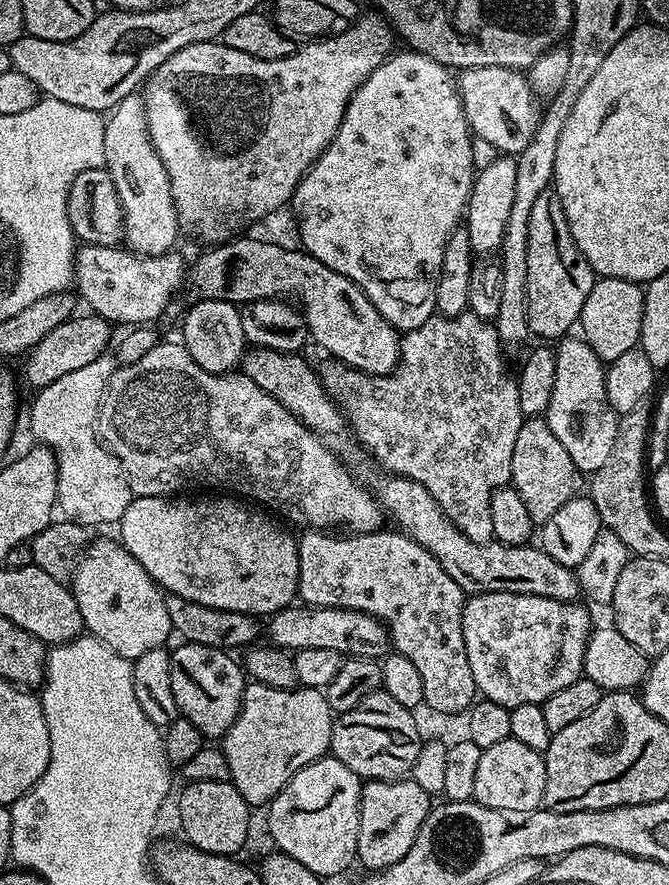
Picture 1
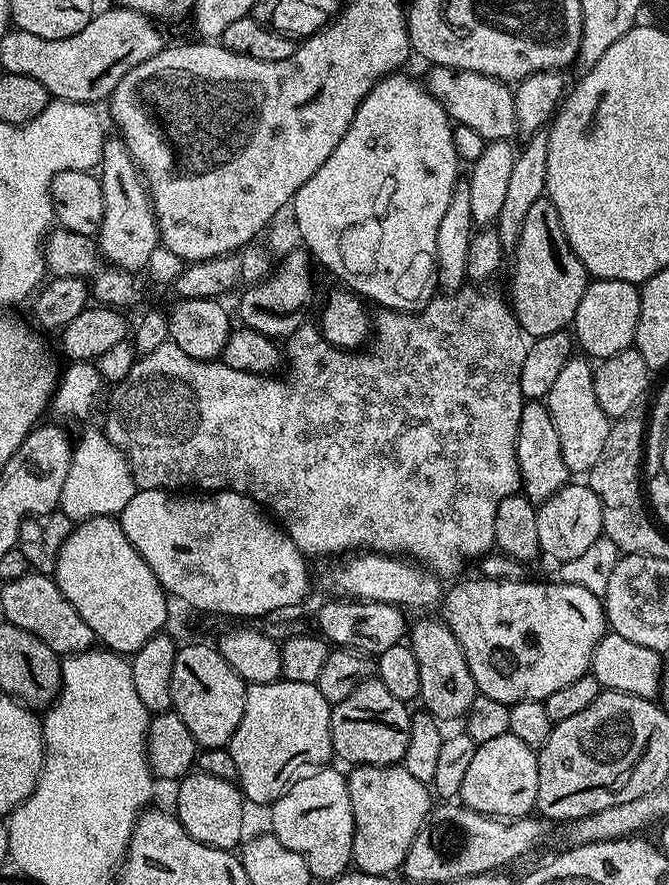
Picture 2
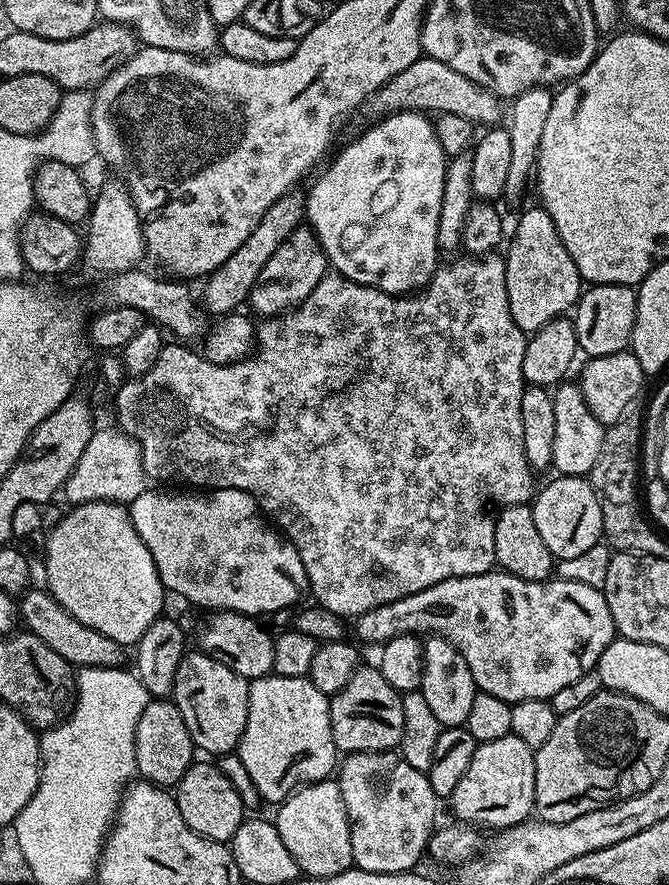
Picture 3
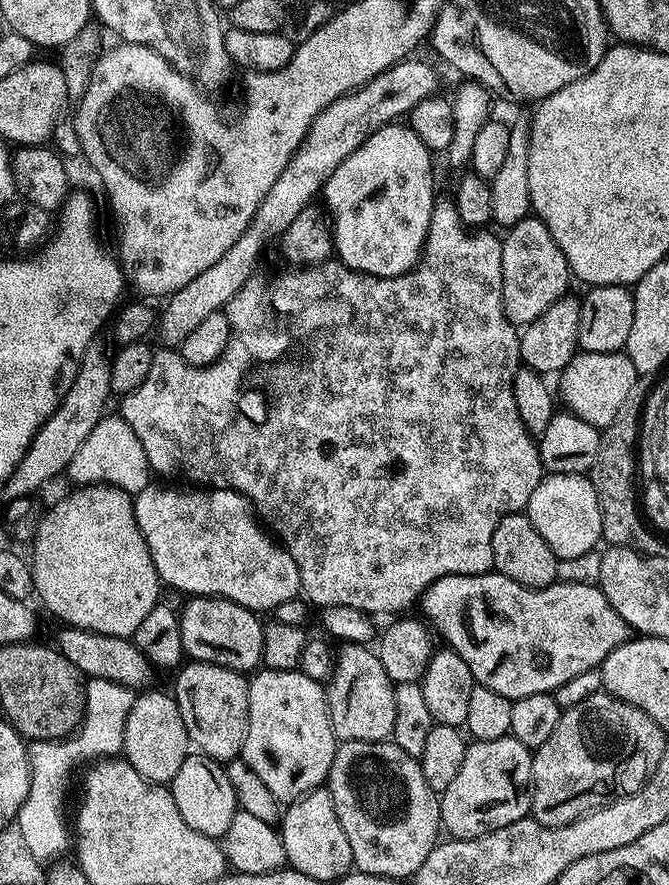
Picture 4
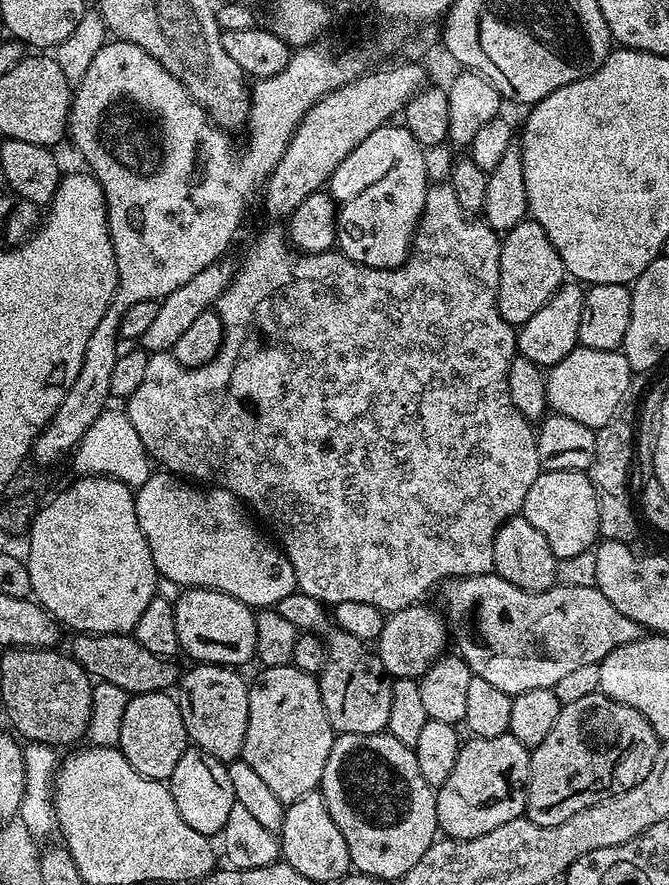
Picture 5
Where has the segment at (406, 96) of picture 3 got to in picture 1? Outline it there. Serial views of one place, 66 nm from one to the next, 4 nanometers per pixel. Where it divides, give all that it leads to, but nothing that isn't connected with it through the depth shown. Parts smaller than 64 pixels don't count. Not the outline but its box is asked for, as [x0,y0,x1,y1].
[459,66,541,154]

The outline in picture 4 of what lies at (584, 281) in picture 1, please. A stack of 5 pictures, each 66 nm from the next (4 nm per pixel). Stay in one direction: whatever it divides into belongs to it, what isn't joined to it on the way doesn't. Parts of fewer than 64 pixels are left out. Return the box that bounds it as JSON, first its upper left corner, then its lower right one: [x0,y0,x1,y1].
[502,214,573,326]

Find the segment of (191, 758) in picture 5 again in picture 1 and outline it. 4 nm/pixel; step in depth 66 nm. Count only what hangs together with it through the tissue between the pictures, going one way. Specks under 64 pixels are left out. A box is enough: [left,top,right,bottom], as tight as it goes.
[180,780,250,858]

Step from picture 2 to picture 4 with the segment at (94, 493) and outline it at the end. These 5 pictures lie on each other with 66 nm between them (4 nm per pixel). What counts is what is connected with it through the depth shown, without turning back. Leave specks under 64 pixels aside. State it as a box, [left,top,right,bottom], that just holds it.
[66,414,150,494]

